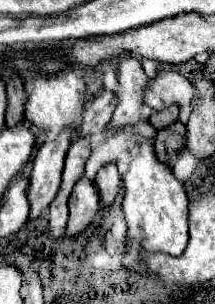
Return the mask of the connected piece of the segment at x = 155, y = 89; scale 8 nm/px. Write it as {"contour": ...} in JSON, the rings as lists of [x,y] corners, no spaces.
{"contour":[[[161,71],[153,79],[149,79],[143,89],[143,103],[155,111],[169,107],[171,103],[179,105],[178,120],[187,124],[193,108],[195,89],[193,85],[175,71]]]}

